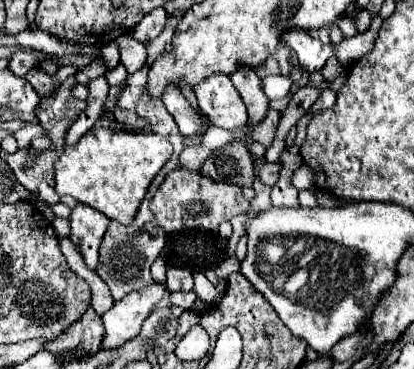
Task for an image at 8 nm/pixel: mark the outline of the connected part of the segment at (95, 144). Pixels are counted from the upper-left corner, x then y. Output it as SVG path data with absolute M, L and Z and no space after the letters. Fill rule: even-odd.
M90 129L74 145L64 145L58 157L56 193L70 195L76 201L98 209L110 219L130 223L138 211L142 195L150 181L172 155L172 145L158 133L122 133L120 129Z

